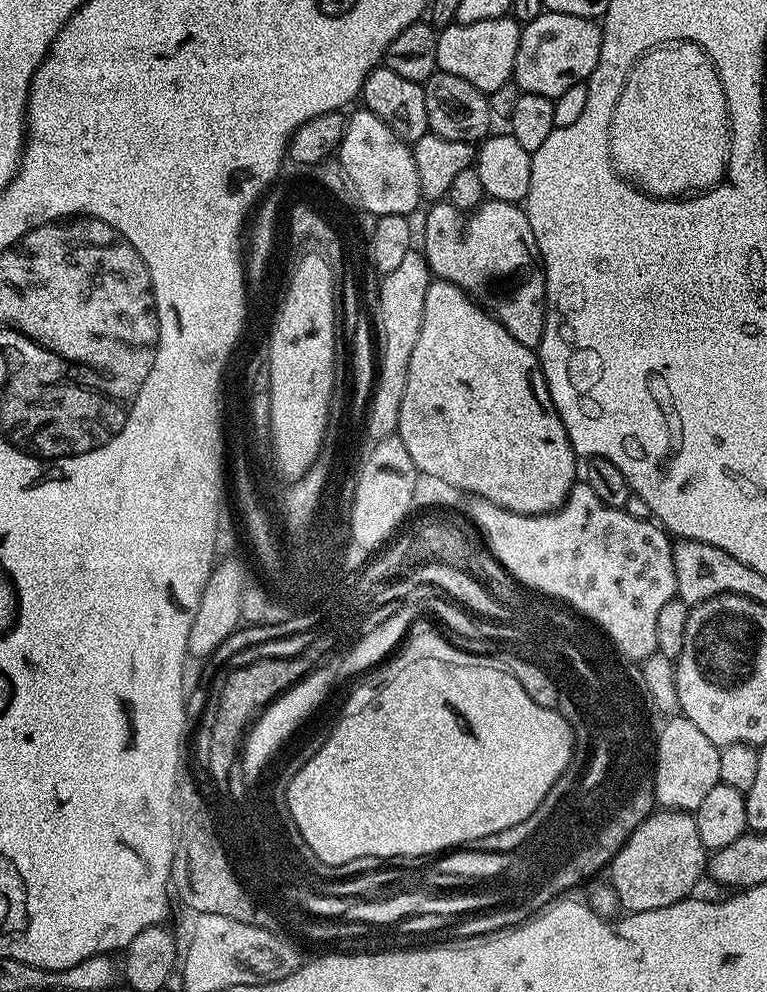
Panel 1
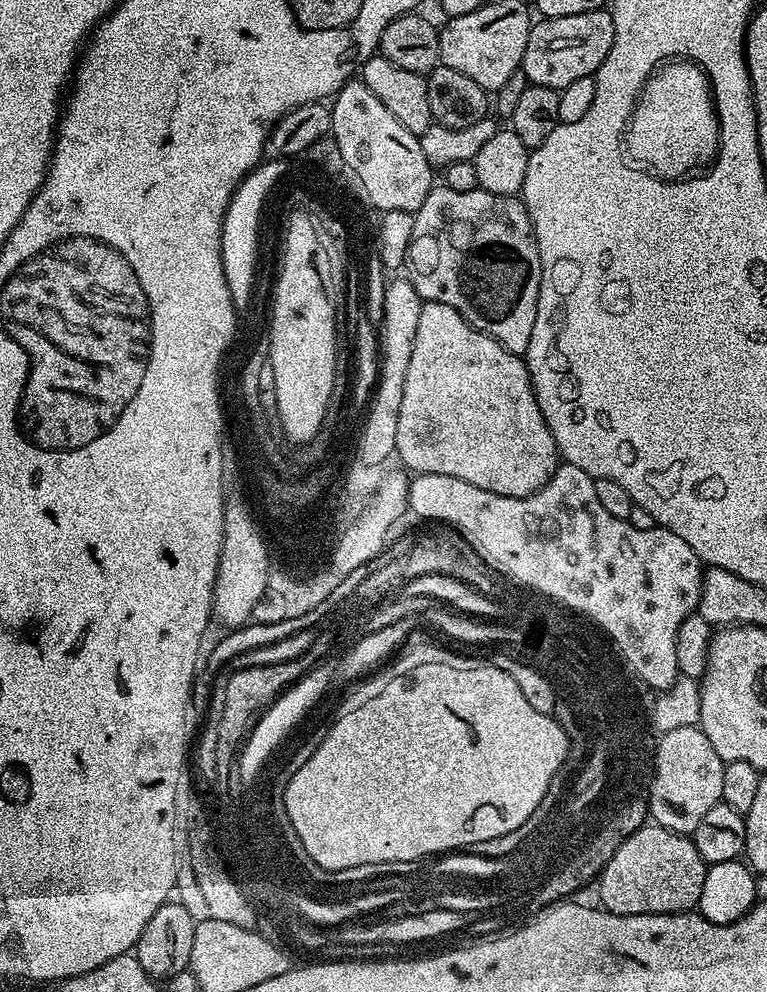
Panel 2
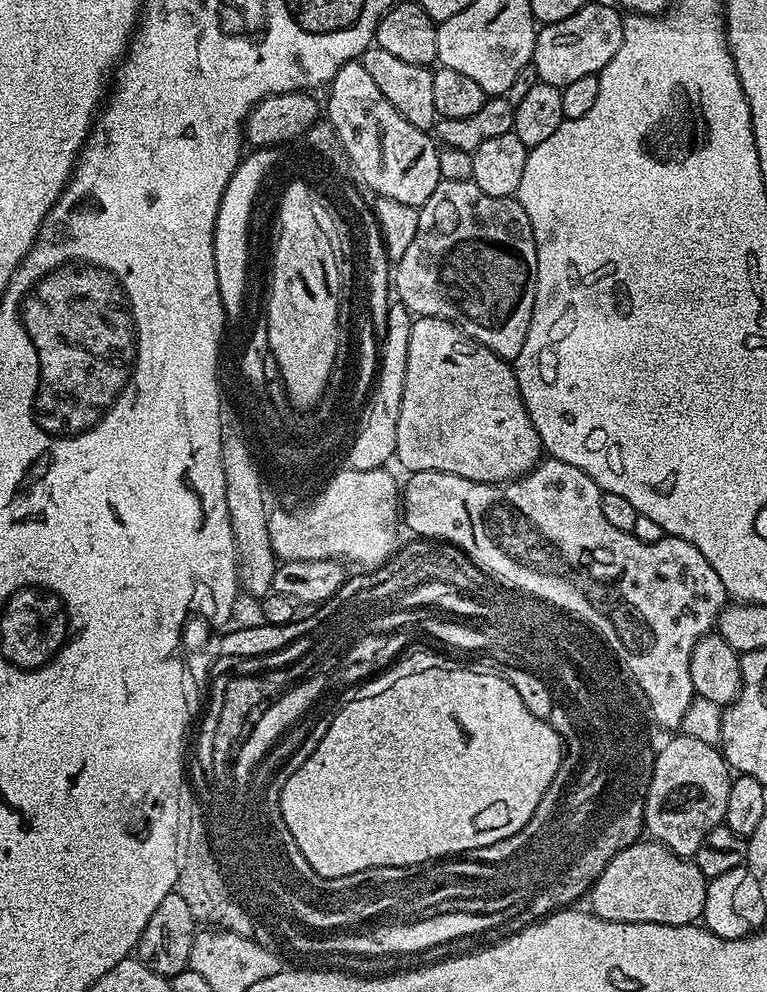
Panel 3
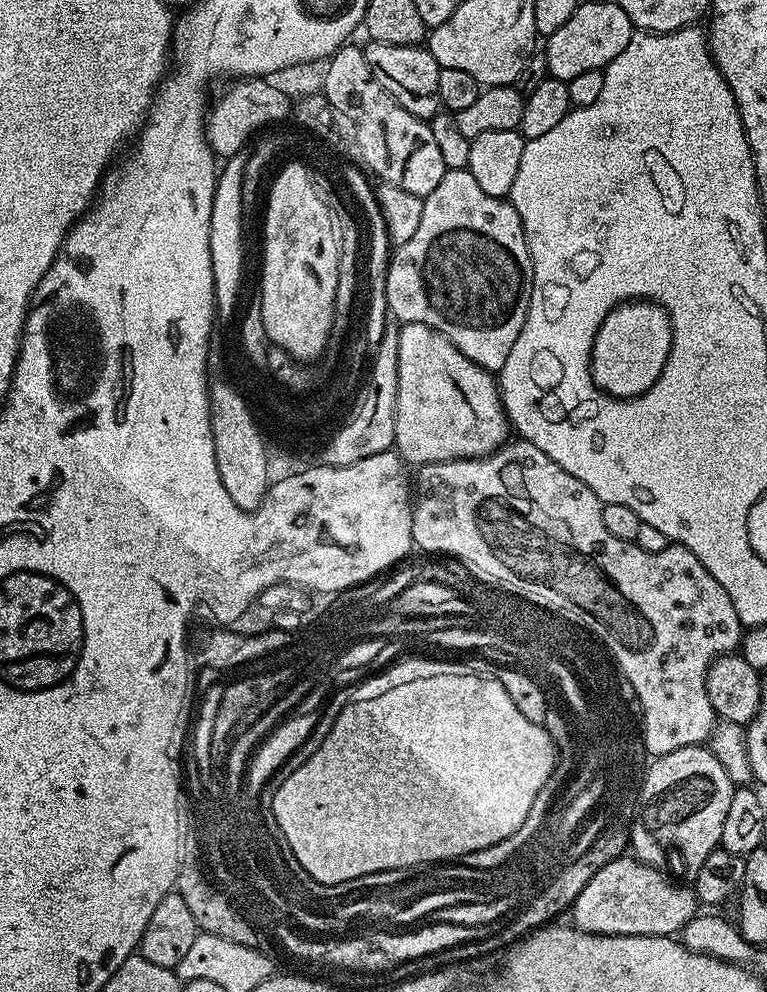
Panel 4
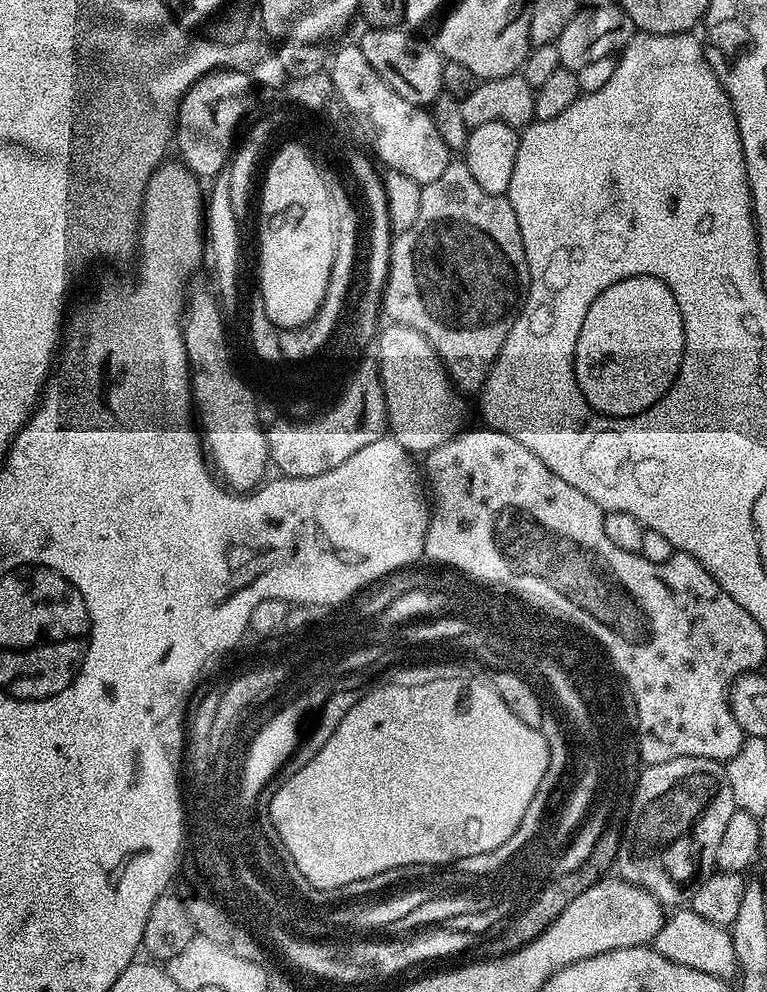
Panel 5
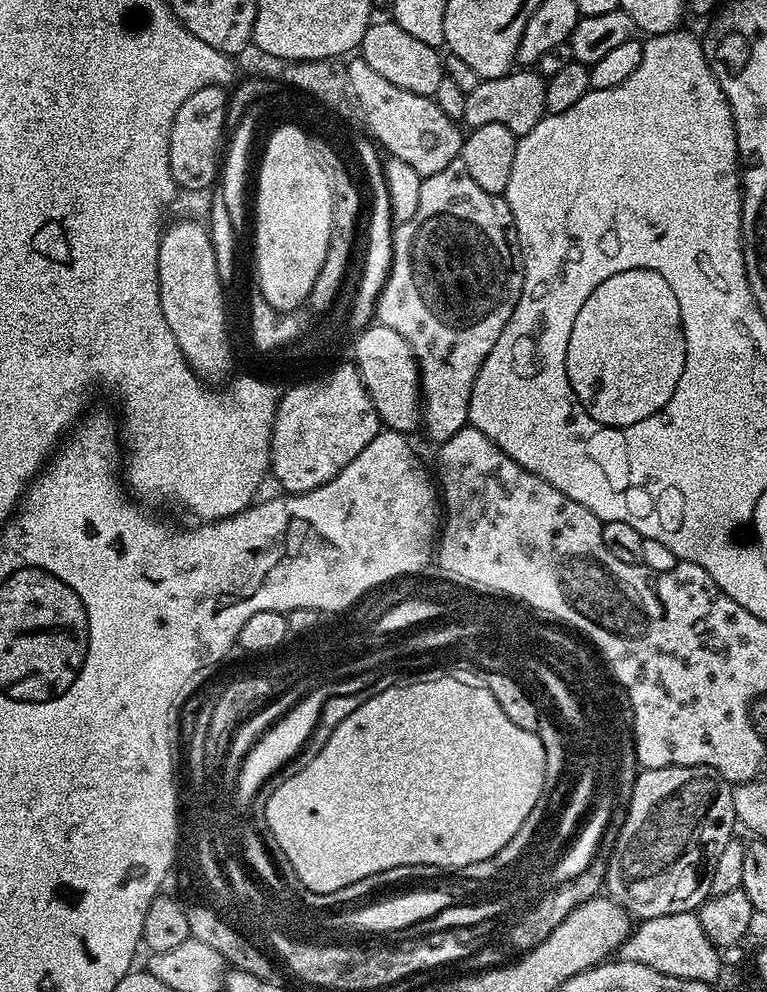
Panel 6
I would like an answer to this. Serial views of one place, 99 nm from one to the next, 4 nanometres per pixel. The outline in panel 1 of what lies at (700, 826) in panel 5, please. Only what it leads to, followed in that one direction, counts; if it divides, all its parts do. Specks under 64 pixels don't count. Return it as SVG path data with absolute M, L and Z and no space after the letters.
M676 714L666 722L656 741L656 803L661 809L695 813L714 786L720 783L720 749L694 722Z

